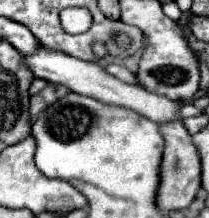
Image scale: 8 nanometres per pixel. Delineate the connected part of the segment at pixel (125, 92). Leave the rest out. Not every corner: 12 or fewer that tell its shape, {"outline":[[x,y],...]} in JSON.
{"outline":[[39,46],[31,72],[163,124],[179,102],[121,82],[95,62]]}

